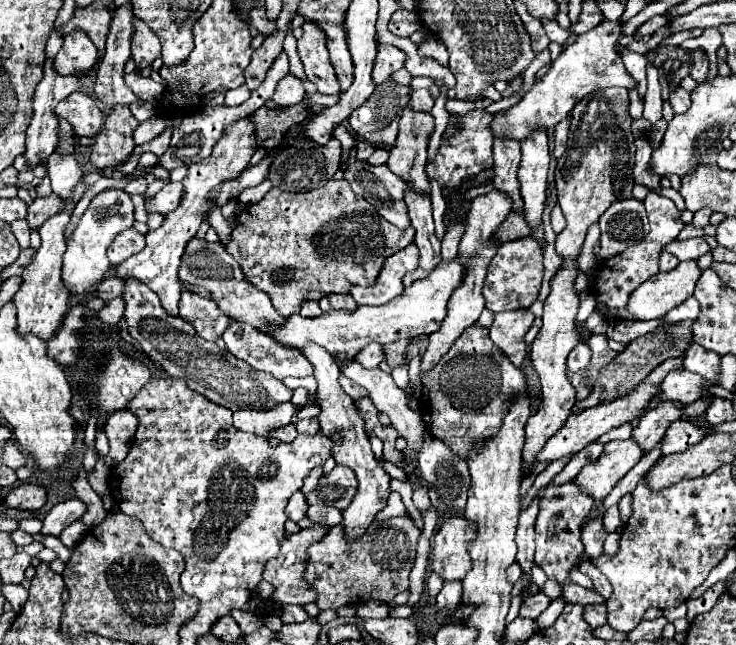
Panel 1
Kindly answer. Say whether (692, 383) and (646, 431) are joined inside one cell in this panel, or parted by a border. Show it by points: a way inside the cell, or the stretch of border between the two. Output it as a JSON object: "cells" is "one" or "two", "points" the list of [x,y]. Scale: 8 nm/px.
{"cells":"two","points":[[650,409],[654,408],[659,402],[667,400],[681,401],[684,405]]}

